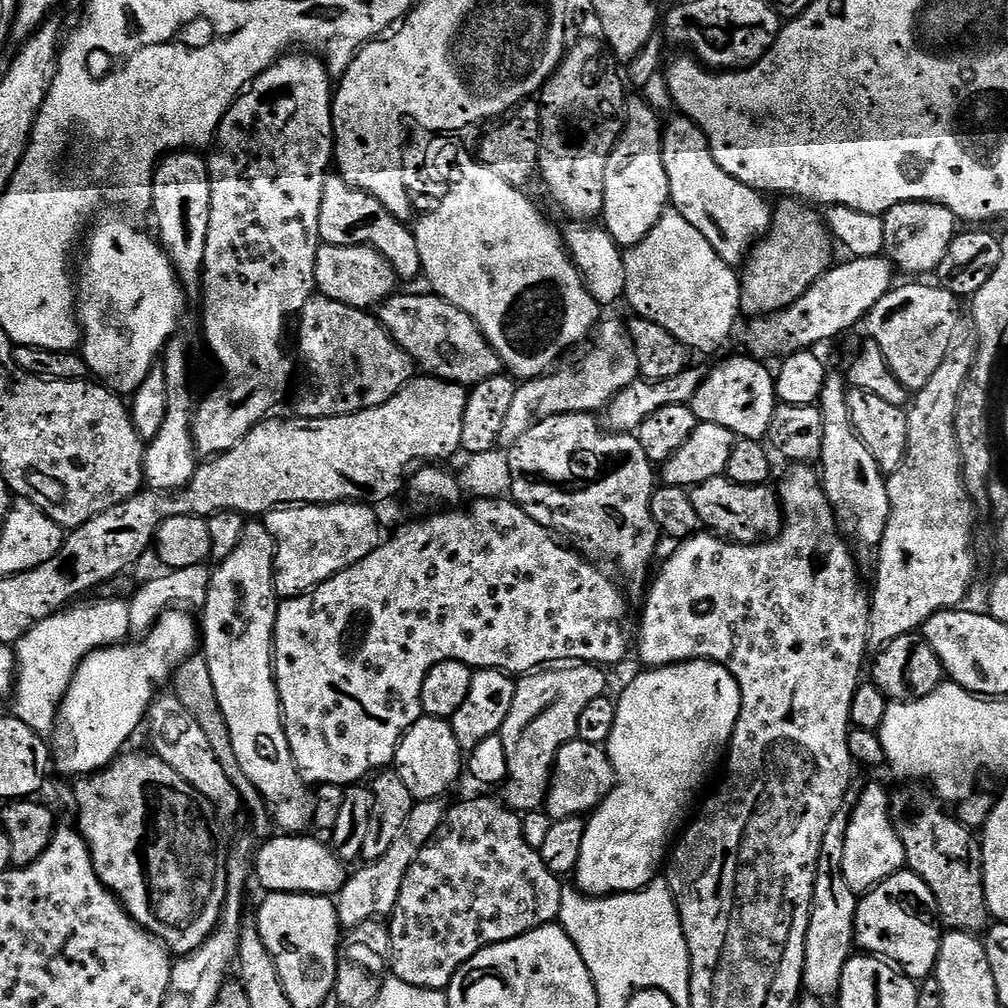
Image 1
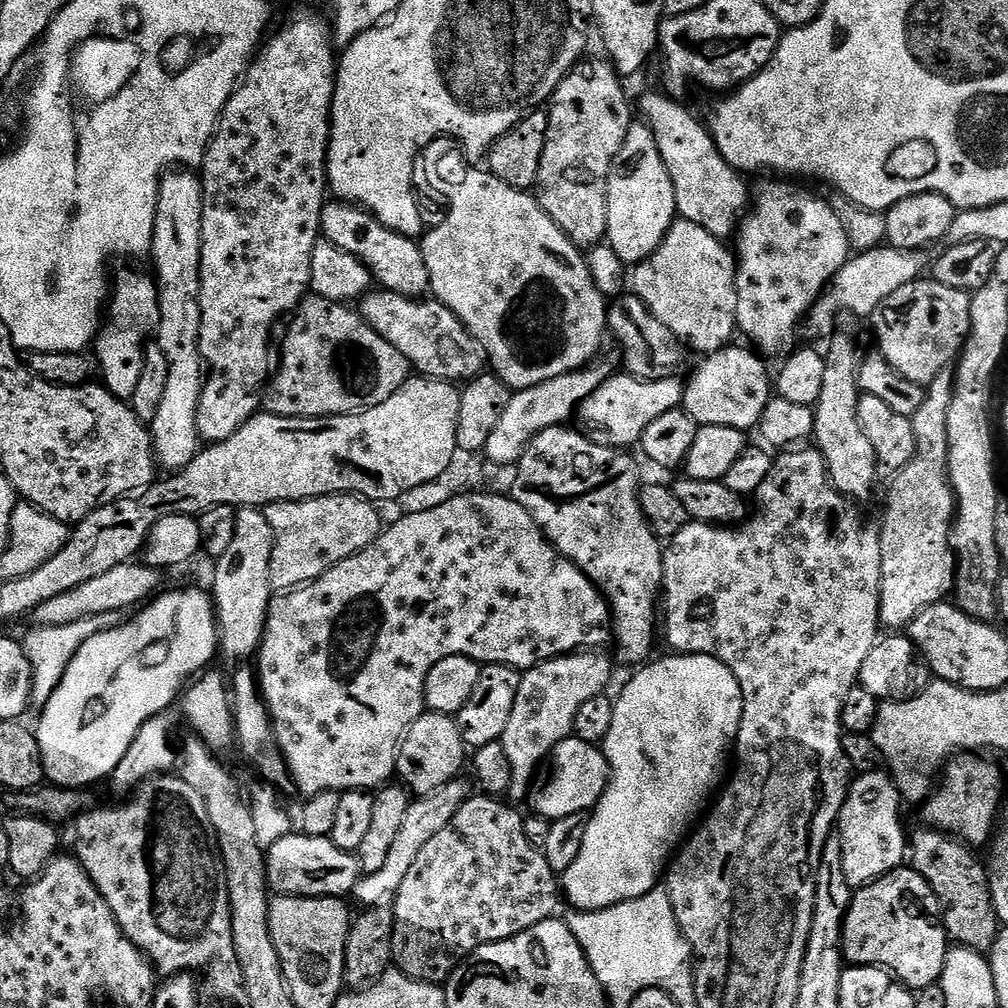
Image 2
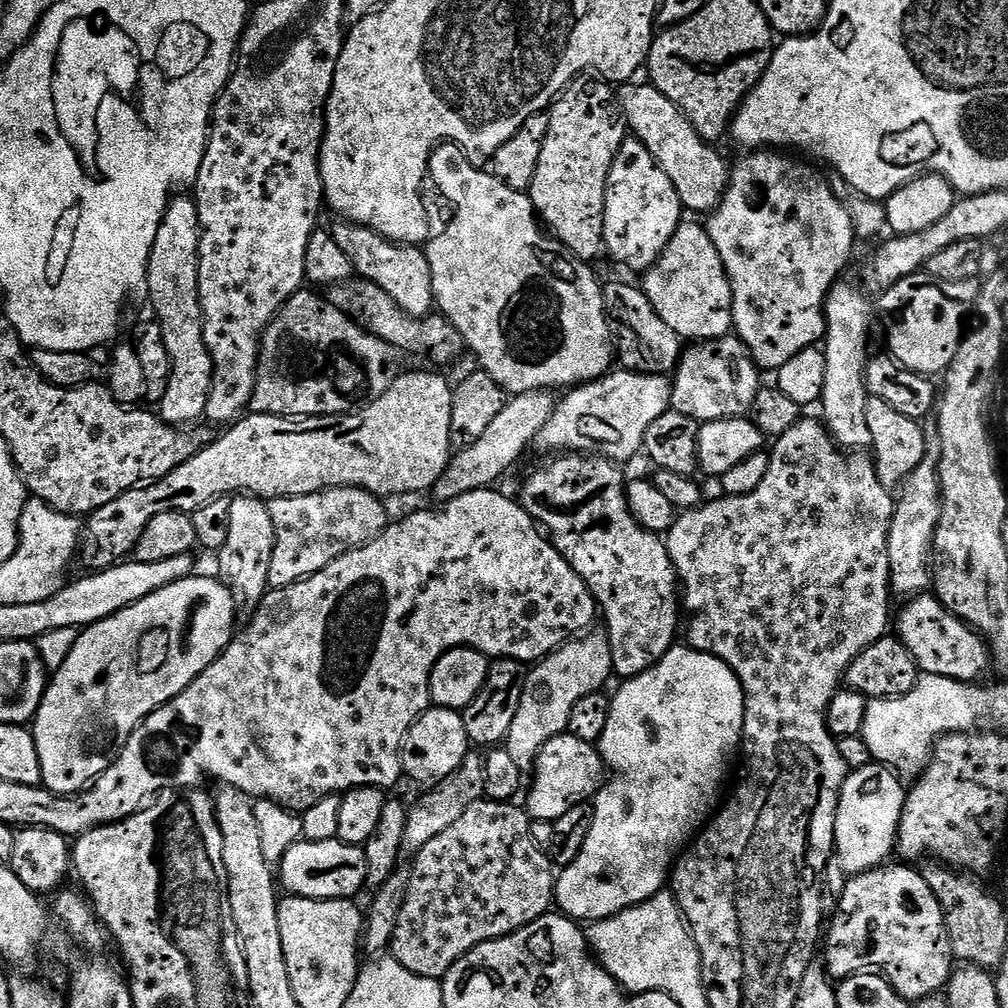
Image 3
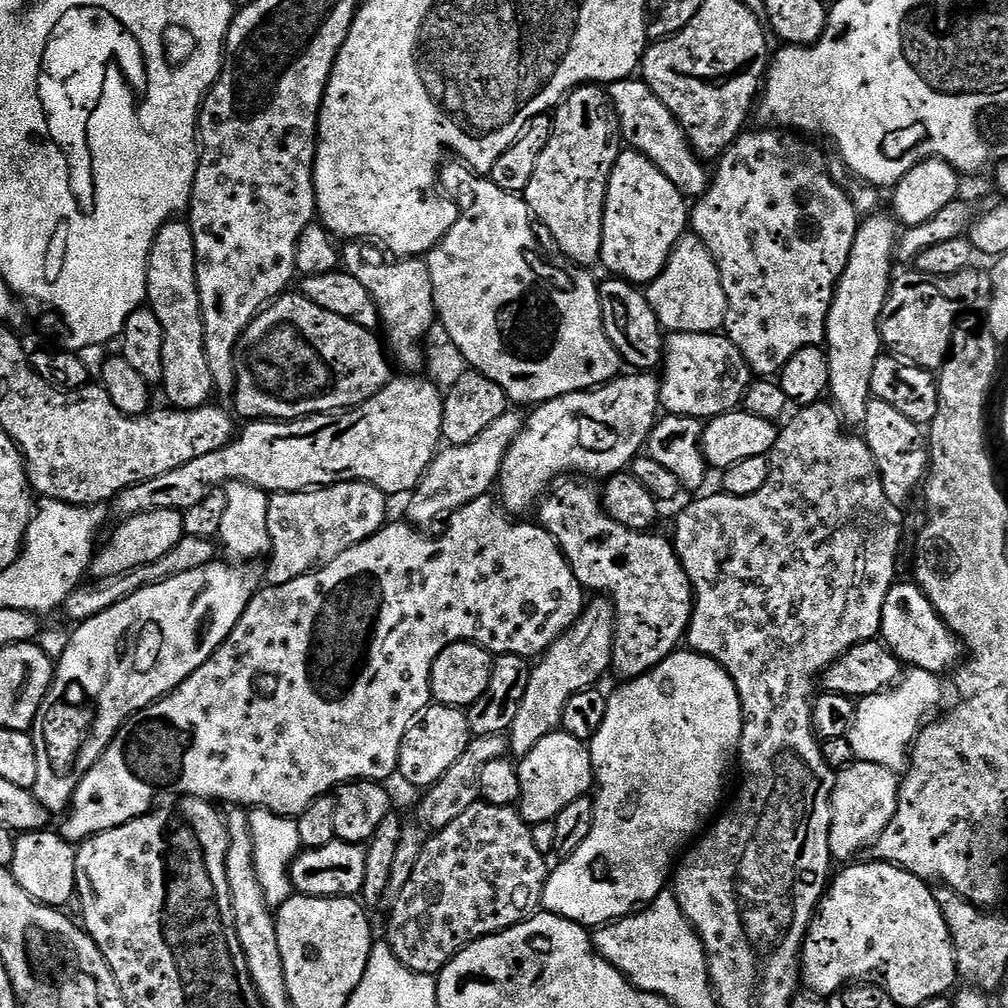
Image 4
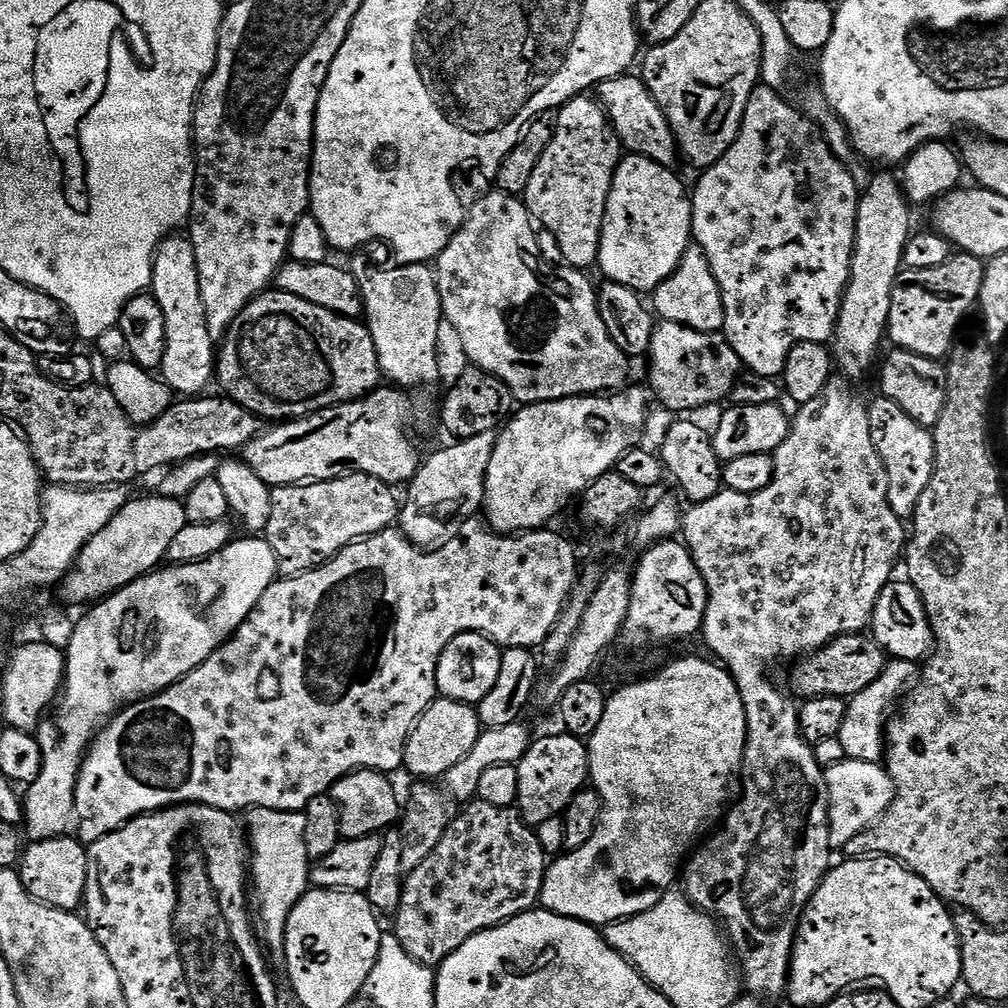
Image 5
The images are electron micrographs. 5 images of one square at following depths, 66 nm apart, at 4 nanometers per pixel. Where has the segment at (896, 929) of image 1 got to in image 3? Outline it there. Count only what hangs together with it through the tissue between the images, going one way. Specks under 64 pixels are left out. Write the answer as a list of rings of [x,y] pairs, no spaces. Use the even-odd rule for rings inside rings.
[[[892,863],[871,868],[845,883],[837,916],[826,928],[828,945],[822,963],[836,982],[879,970],[903,1000],[915,1002],[937,995],[947,985],[954,971],[954,957],[932,888],[926,886],[917,869],[912,869],[915,867]]]

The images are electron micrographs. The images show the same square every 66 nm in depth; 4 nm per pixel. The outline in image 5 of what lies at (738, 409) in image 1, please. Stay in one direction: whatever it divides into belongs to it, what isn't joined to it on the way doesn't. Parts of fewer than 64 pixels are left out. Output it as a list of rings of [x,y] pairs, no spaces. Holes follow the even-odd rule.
[[[660,320],[652,335],[651,391],[672,414],[696,414],[707,404],[727,397],[742,376],[742,365],[734,346],[720,332],[699,332],[678,322]]]

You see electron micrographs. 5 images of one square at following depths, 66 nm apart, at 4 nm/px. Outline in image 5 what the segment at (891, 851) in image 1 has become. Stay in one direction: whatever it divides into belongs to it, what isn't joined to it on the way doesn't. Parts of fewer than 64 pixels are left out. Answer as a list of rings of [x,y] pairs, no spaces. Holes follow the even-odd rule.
[[[841,759],[841,764],[836,764],[826,772],[828,785],[828,829],[830,830],[830,846],[834,850],[842,850],[849,842],[862,834],[867,828],[872,827],[880,815],[890,806],[894,798],[894,782],[890,778],[887,767],[883,763],[862,762],[861,760]]]

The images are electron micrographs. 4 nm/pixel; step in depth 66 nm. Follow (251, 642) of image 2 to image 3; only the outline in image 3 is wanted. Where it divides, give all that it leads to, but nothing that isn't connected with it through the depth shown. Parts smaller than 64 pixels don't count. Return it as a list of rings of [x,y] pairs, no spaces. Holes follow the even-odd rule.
[[[237,495],[230,506],[230,538],[226,538],[226,546],[222,546],[218,553],[219,579],[232,589],[237,601],[258,602],[269,591],[268,575],[275,541],[274,522],[270,518],[267,503],[255,496]]]

